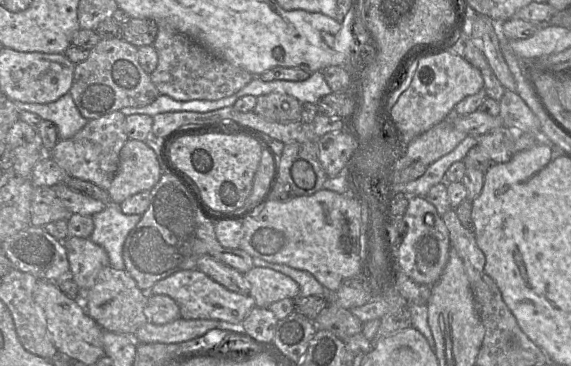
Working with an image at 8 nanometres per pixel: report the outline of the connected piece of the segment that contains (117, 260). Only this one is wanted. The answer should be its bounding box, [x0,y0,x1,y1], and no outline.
[89,204,141,270]

